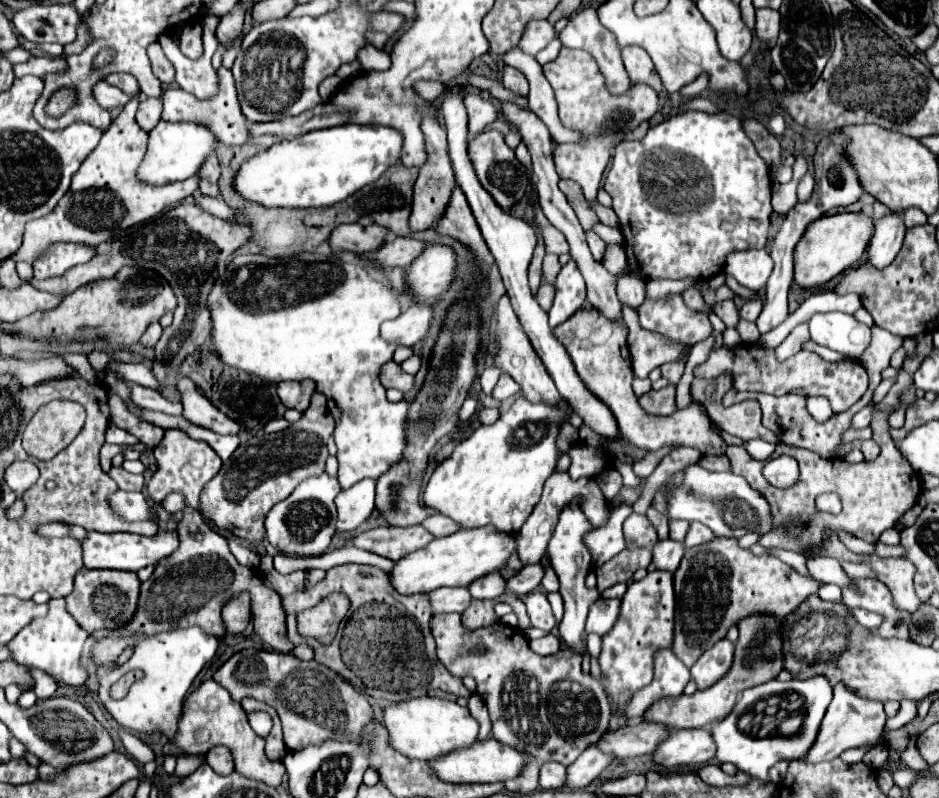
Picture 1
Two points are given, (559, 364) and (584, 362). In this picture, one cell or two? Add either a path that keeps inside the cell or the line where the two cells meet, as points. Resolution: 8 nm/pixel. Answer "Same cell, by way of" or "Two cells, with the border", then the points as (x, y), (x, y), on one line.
Two cells, with the border (553, 329), (553, 335), (564, 345), (565, 351), (568, 353), (573, 367), (576, 369), (577, 377), (597, 399), (600, 399)

